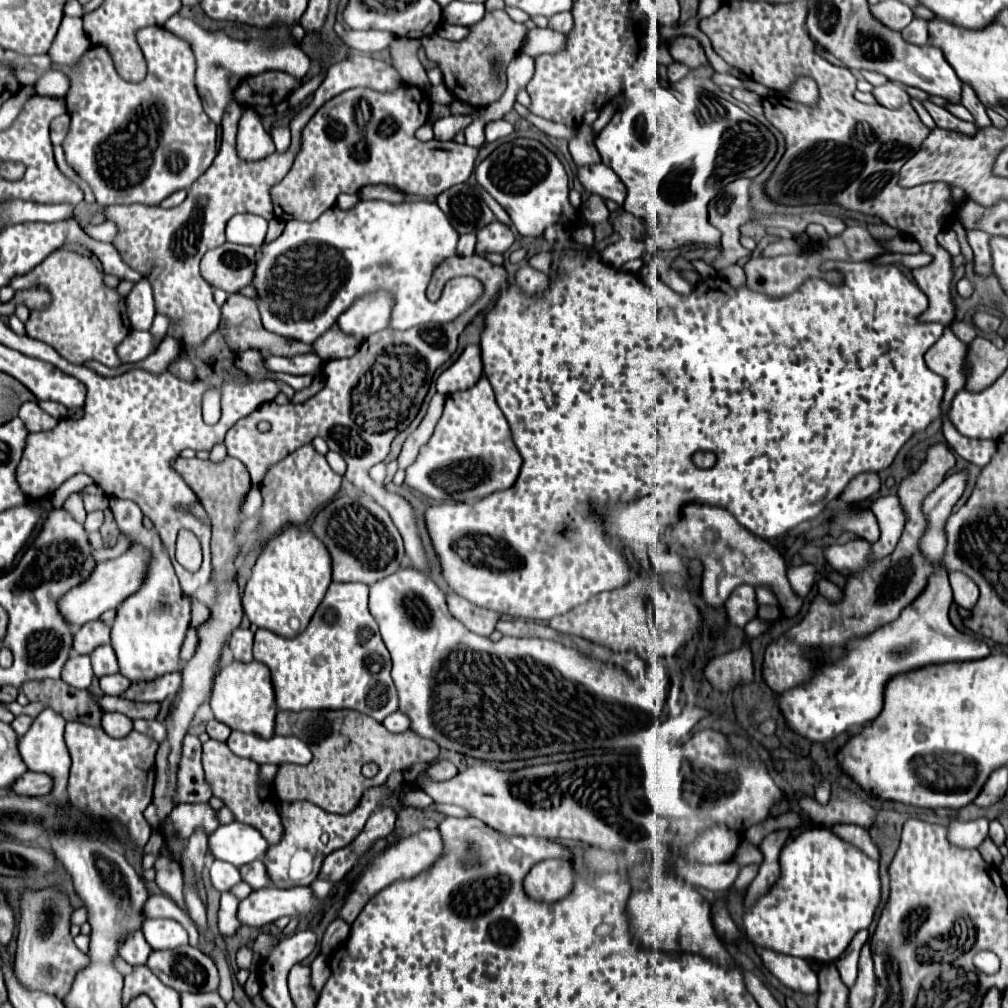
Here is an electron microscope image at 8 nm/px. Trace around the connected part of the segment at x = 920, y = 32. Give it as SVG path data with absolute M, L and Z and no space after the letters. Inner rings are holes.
M915 17L903 31L901 31L903 39L907 43L915 43L915 45L927 45L929 41L929 33L927 33L927 21Z

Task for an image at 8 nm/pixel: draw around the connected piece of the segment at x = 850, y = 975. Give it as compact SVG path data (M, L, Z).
M867 929L859 931L859 933L853 937L853 941L849 943L847 951L835 961L840 977L849 989L853 987L853 983L855 983L855 979L857 979L857 959L859 959L859 951L861 951L863 943L867 941L867 937L869 937L869 931L867 931Z

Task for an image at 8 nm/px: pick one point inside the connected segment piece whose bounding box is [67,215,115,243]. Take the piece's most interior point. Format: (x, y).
(104, 231)

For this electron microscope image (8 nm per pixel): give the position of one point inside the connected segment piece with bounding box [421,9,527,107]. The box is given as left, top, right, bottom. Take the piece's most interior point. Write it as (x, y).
(466, 64)

